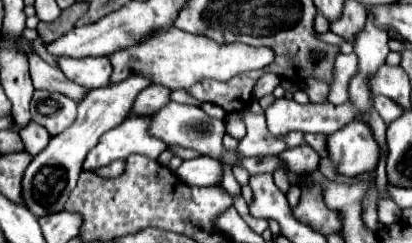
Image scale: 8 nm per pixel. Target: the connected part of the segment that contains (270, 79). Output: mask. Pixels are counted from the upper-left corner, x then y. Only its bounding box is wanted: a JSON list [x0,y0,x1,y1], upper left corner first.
[253,74,281,100]

